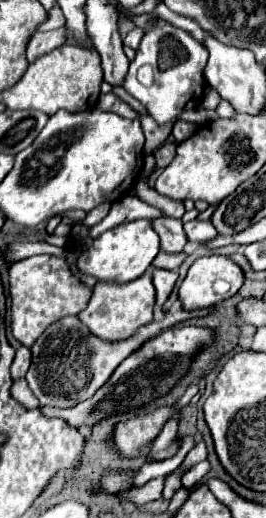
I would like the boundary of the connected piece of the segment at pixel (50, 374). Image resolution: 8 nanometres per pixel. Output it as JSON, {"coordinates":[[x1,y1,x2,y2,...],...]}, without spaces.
{"coordinates":[[173,308,165,314,165,318,161,320,153,320,151,324,143,326,131,340,121,340,115,344,107,344,105,340,99,340,97,336,91,336,91,332,87,332,87,328,83,328,83,324,79,324,77,316,67,316,55,324,51,324,47,328,47,332,57,332,57,334,43,334,33,346,33,360,31,360,31,368,27,372,27,382,29,388,33,390,33,394,37,396,41,406,57,406,57,408,71,408,87,398,91,398,111,376,111,372,135,350,139,348,145,340,149,340,151,336,157,336,159,332,163,332,165,328,171,328,175,324,181,324,189,318,195,316,203,316,207,314,211,308,205,310,195,310,195,312,187,312,183,308]]}

